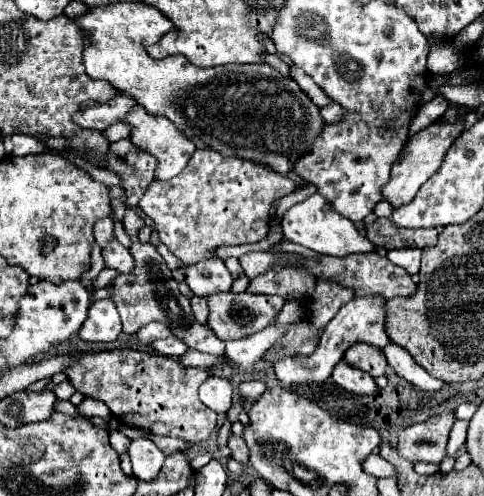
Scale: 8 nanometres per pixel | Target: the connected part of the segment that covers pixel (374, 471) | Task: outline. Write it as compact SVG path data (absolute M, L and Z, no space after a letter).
M370 453L364 461L362 461L362 469L364 473L370 473L374 477L386 477L386 475L394 475L394 467L390 463L386 463L380 455Z

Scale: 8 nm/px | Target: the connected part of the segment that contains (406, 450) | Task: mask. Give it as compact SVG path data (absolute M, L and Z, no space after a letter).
M442 413L402 429L396 447L398 453L412 463L416 461L440 463L446 457L446 443L452 423L454 423L452 413Z

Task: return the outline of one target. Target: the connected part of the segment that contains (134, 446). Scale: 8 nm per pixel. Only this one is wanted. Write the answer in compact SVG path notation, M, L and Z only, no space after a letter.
M134 437L130 439L128 445L128 455L132 459L132 469L134 475L138 475L140 479L150 479L158 475L158 469L162 467L164 461L164 453L154 445L154 441L150 441L148 437Z

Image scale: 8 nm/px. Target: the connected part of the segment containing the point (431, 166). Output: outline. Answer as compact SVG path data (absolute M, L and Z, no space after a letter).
M460 121L458 125L438 125L438 123L432 123L424 131L416 133L414 137L410 137L408 143L406 143L406 147L404 147L404 151L400 153L400 159L392 167L390 181L382 187L382 197L394 209L410 203L416 197L416 193L422 187L422 183L428 181L434 175L434 171L438 171L438 167L440 167L446 151L454 143L454 139L462 133L462 129L464 129L464 121Z

